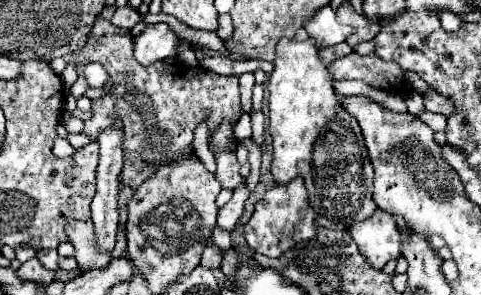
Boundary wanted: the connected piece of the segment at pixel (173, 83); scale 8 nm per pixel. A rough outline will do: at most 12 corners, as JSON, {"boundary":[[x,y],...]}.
{"boundary":[[98,18],[78,66],[108,72],[84,134],[122,122],[124,186],[196,156],[194,128],[236,124],[238,76],[142,68],[128,30]]}

